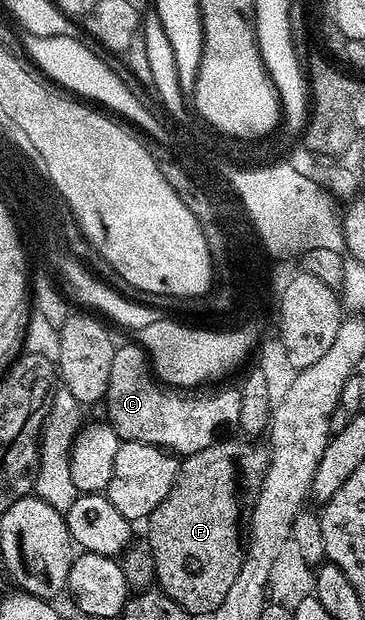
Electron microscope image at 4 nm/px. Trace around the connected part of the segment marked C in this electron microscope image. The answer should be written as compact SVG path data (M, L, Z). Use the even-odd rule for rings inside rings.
M121 342L117 346L114 361L110 364L110 385L106 396L107 422L111 423L112 428L116 430L123 442L142 441L155 447L163 447L165 451L183 457L214 445L221 437L227 436L231 432L228 431L231 427L239 424L242 413L239 386L220 387L217 391L208 391L212 389L169 389L154 378L149 356L144 348L135 342L132 343L123 344Z

